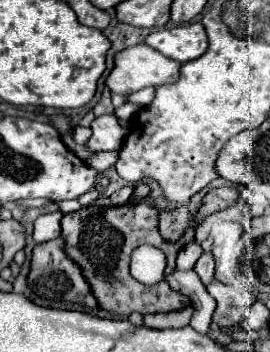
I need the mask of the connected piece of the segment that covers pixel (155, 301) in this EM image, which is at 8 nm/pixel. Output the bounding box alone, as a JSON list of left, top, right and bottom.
[62,187,238,315]

